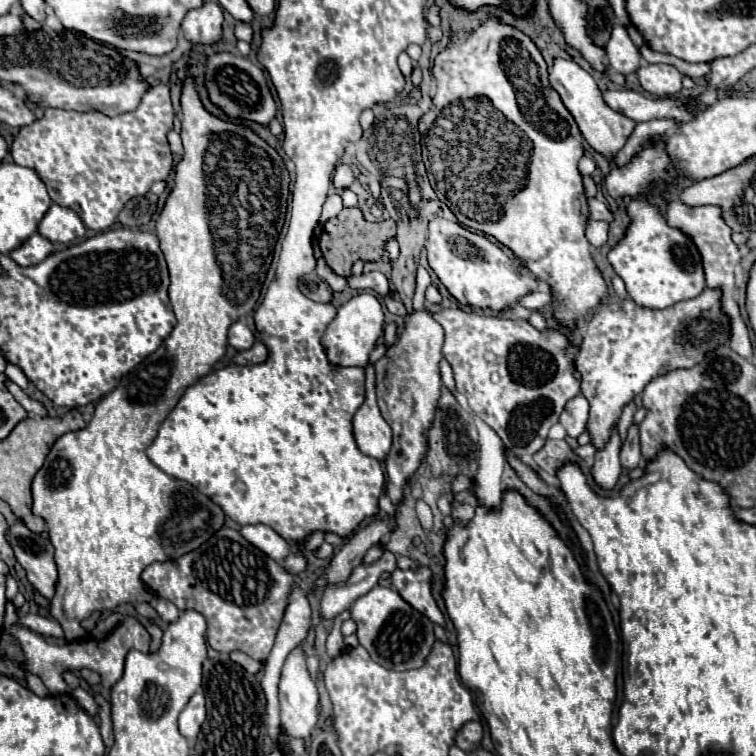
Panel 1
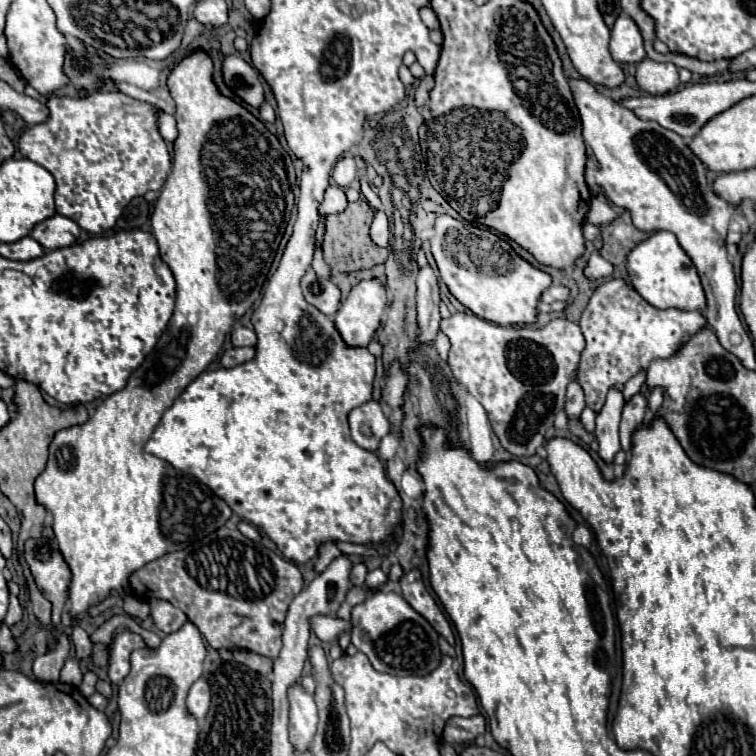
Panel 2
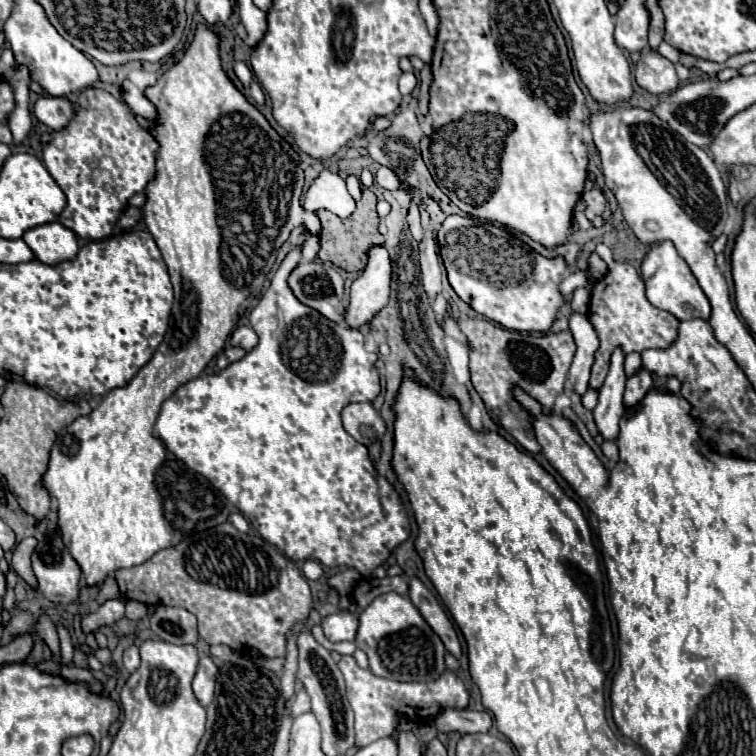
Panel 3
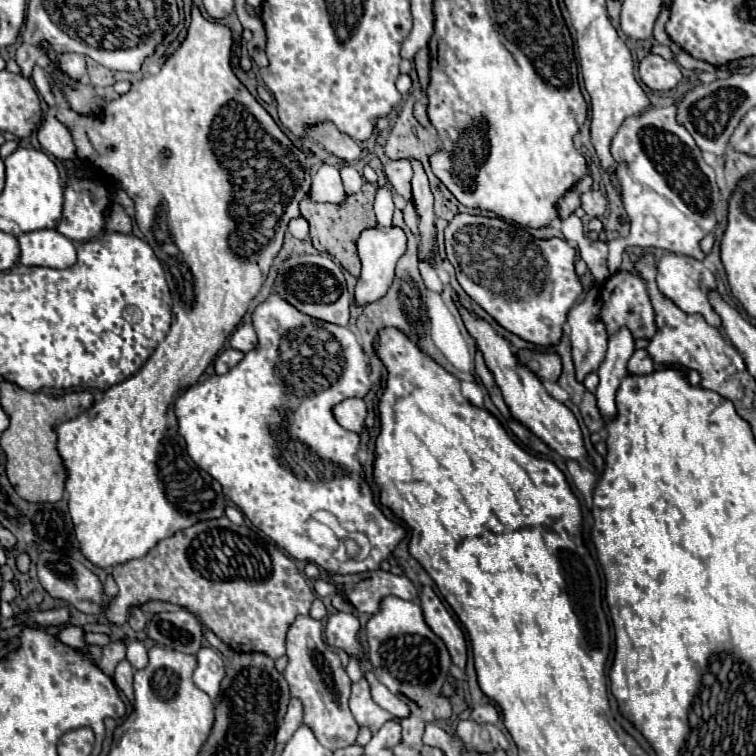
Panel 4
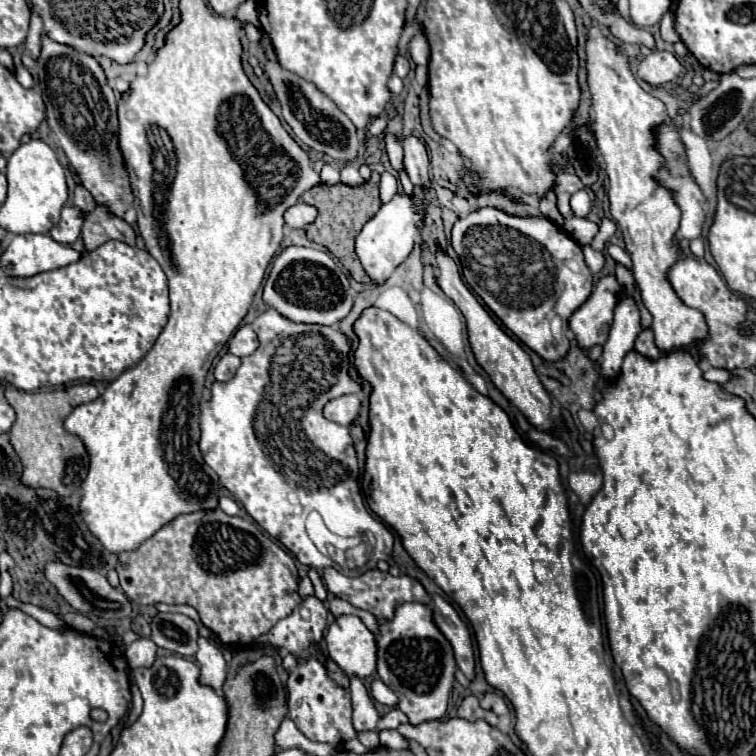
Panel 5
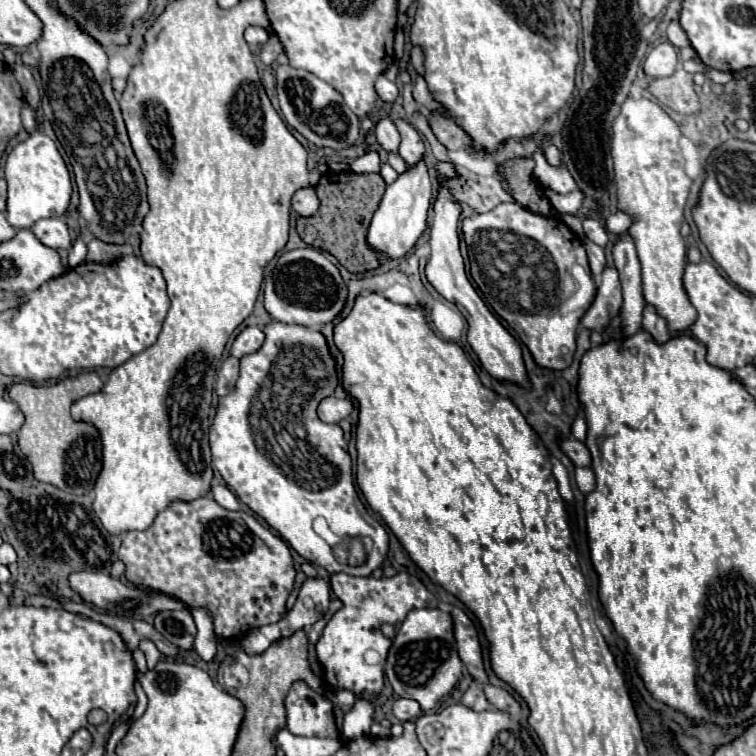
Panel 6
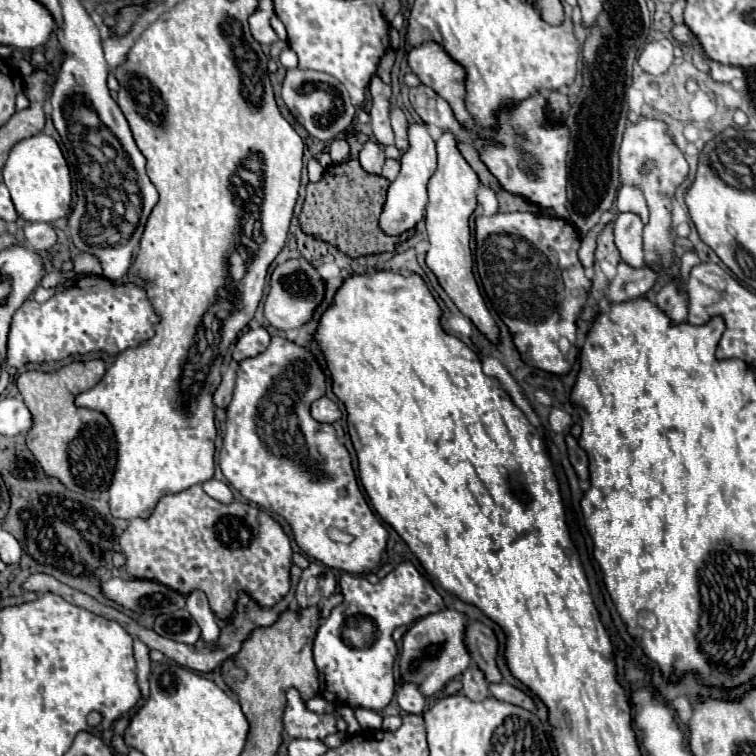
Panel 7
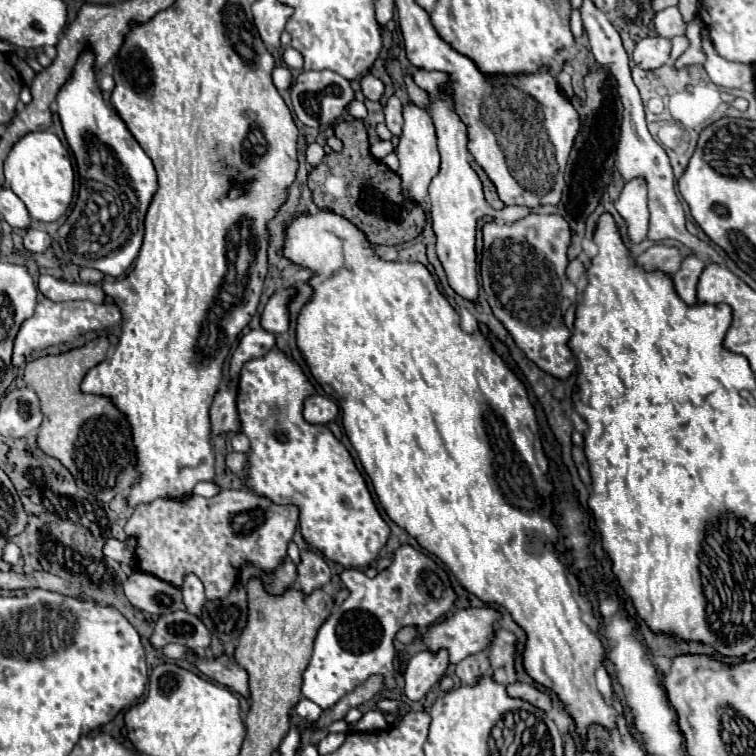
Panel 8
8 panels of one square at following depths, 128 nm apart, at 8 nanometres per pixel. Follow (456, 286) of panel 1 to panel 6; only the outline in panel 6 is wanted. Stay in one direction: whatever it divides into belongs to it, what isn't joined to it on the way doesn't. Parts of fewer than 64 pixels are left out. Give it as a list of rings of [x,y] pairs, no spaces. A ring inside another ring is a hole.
[[[516,202],[464,218],[462,234],[470,250],[470,276],[490,308],[520,336],[536,364],[550,370],[568,368],[576,352],[576,326],[586,312],[582,306],[562,314],[564,302],[578,288],[568,264],[574,256],[584,260],[586,254],[578,236],[560,218],[534,214]]]

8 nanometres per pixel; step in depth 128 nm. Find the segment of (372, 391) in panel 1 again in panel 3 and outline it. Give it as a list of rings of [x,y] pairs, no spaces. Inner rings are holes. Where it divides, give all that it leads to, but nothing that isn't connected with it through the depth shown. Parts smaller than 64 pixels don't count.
[[[348,404],[342,410],[342,422],[346,432],[360,444],[370,446],[386,434],[386,422],[374,410],[372,404]]]

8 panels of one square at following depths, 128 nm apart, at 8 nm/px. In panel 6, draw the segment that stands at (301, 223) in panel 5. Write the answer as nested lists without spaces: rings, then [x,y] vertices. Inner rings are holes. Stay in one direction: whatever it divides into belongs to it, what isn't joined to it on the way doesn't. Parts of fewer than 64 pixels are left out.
[[[306,188],[306,190],[298,190],[294,196],[292,196],[292,210],[298,214],[298,216],[314,216],[318,212],[318,206],[320,206],[320,200],[316,198],[316,192],[314,188]]]

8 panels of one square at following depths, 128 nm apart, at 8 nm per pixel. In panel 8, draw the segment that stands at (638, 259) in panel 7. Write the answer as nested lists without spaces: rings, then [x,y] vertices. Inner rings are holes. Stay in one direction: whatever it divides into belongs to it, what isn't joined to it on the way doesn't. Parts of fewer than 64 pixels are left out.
[[[626,182],[618,202],[618,214],[626,222],[626,234],[632,244],[640,244],[648,232],[648,206],[646,206],[646,186],[642,182]]]

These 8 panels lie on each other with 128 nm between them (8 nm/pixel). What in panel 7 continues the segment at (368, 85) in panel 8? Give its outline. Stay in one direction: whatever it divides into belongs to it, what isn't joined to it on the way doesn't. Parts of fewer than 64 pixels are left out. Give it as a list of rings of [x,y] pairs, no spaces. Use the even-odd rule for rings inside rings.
[[[378,76],[370,82],[370,94],[372,94],[372,110],[370,110],[370,126],[374,132],[374,138],[382,146],[394,144],[394,132],[390,126],[390,96],[392,88],[384,84]]]

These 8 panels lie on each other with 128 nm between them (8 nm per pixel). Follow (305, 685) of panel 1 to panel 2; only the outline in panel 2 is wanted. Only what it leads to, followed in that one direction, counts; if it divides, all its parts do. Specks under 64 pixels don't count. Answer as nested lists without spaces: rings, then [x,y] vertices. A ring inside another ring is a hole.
[[[294,682],[288,688],[288,702],[290,702],[290,742],[298,750],[310,748],[310,742],[316,734],[318,726],[318,712],[314,704],[314,696],[308,694],[302,684]]]

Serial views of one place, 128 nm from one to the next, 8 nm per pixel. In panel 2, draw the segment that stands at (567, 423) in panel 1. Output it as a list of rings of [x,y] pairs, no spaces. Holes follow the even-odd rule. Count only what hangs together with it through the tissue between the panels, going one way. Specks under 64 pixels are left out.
[[[572,382],[572,384],[568,386],[566,408],[564,408],[568,420],[578,420],[580,414],[582,414],[582,410],[584,410],[584,406],[586,406],[586,404],[584,404],[584,392],[582,392],[582,388],[580,388],[578,382]]]

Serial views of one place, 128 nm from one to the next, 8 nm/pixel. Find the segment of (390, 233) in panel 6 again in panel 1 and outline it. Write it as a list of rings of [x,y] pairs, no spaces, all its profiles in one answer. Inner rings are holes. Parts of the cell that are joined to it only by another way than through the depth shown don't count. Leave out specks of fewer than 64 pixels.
[[[358,294],[338,308],[336,318],[330,322],[326,334],[322,336],[322,346],[326,350],[328,362],[334,366],[368,366],[370,352],[376,348],[376,342],[384,328],[384,312],[380,302],[370,294]]]

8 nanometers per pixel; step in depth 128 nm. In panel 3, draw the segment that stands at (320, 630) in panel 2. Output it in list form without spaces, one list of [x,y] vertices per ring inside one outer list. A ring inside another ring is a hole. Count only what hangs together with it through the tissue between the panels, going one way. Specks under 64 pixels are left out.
[[[330,614],[322,618],[320,626],[330,642],[342,642],[342,640],[354,640],[358,620],[354,618],[354,614]]]

